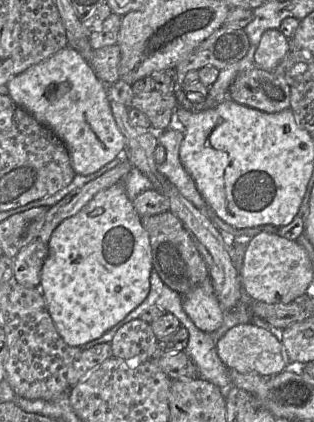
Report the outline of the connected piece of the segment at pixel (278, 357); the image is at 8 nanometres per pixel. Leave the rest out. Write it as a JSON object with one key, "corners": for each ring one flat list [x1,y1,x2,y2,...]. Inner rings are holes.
{"corners":[[252,323,230,328,216,343,216,352,229,368,244,374,258,374,272,377,285,370,288,361,280,341,280,332,271,332]]}

